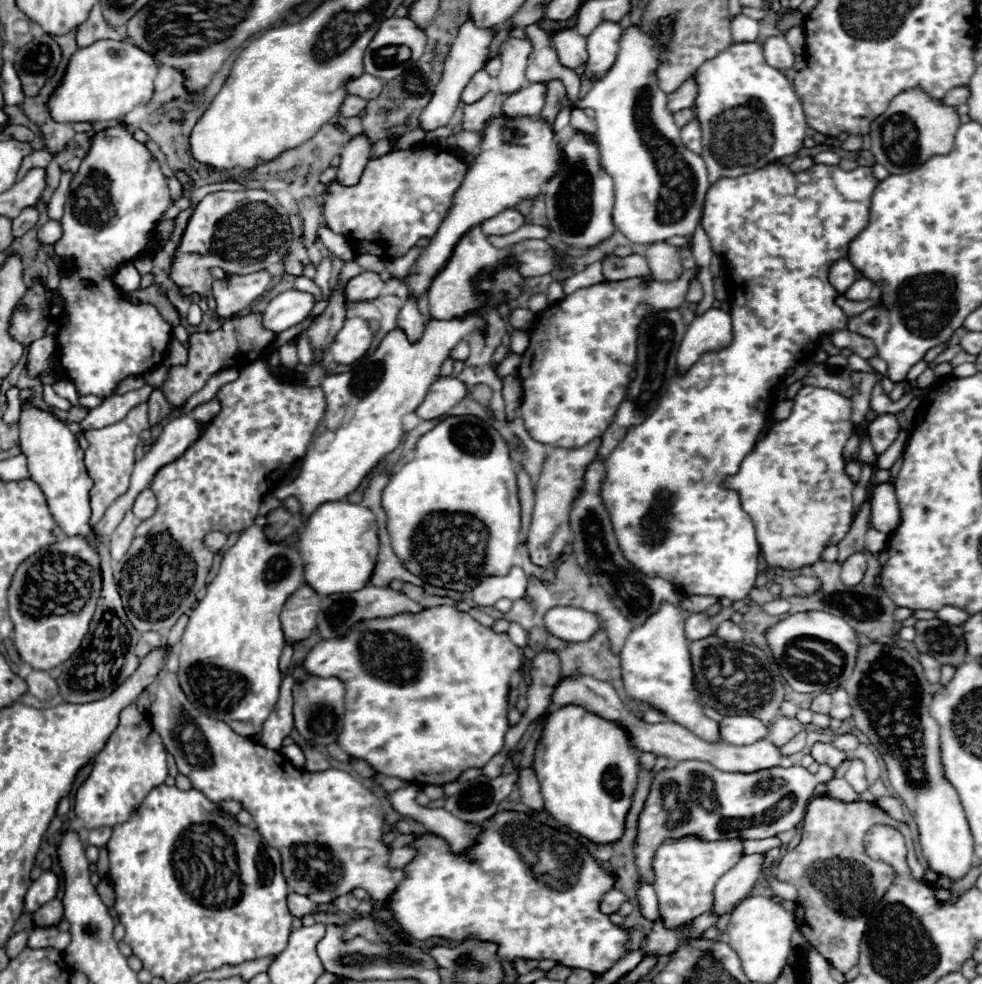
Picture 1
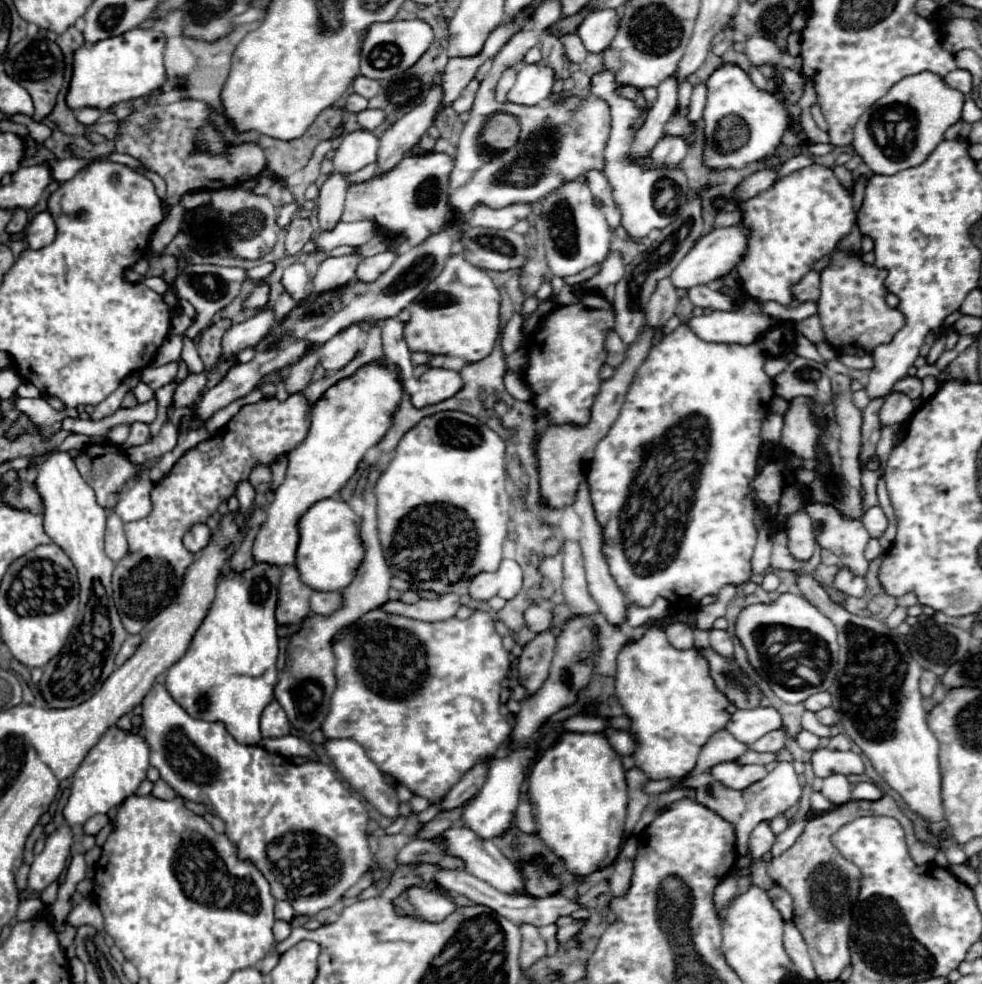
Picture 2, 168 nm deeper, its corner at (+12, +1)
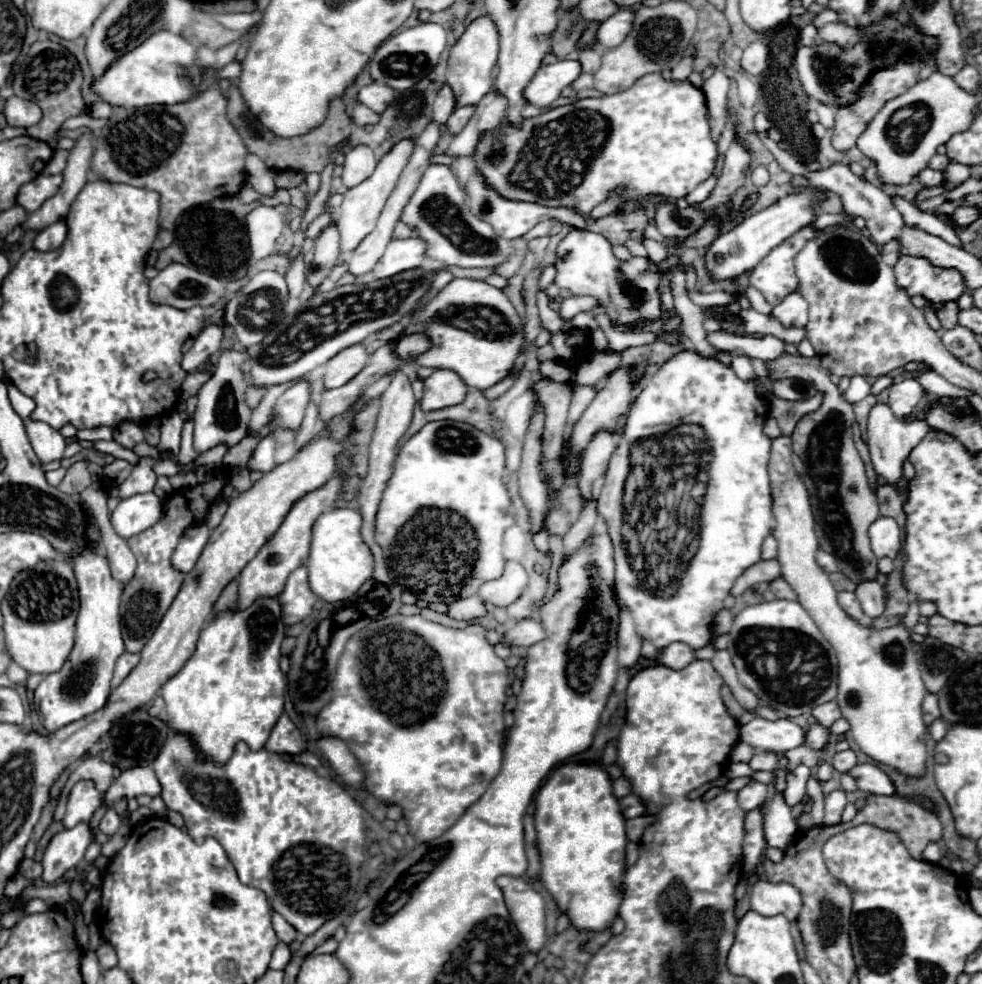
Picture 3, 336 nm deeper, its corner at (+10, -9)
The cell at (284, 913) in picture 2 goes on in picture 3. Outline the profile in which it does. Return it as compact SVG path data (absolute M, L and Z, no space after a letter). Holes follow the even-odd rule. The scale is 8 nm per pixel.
M272 912L272 926L274 926L274 930L276 930L276 936L278 936L278 940L280 942L284 942L284 944L290 944L290 942L294 942L296 940L296 930L294 930L294 926L290 926L278 912Z

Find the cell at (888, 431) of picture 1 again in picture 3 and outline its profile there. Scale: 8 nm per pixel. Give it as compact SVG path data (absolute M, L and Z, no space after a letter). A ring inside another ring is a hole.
M906 378L902 382L896 382L888 390L890 390L888 406L898 418L912 414L914 408L918 406L918 402L924 398L924 388L914 378Z

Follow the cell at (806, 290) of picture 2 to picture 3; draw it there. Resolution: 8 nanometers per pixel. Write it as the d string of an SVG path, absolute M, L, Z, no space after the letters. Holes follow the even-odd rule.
M792 292L780 304L774 306L772 316L786 328L804 328L808 322L808 304L798 292Z

